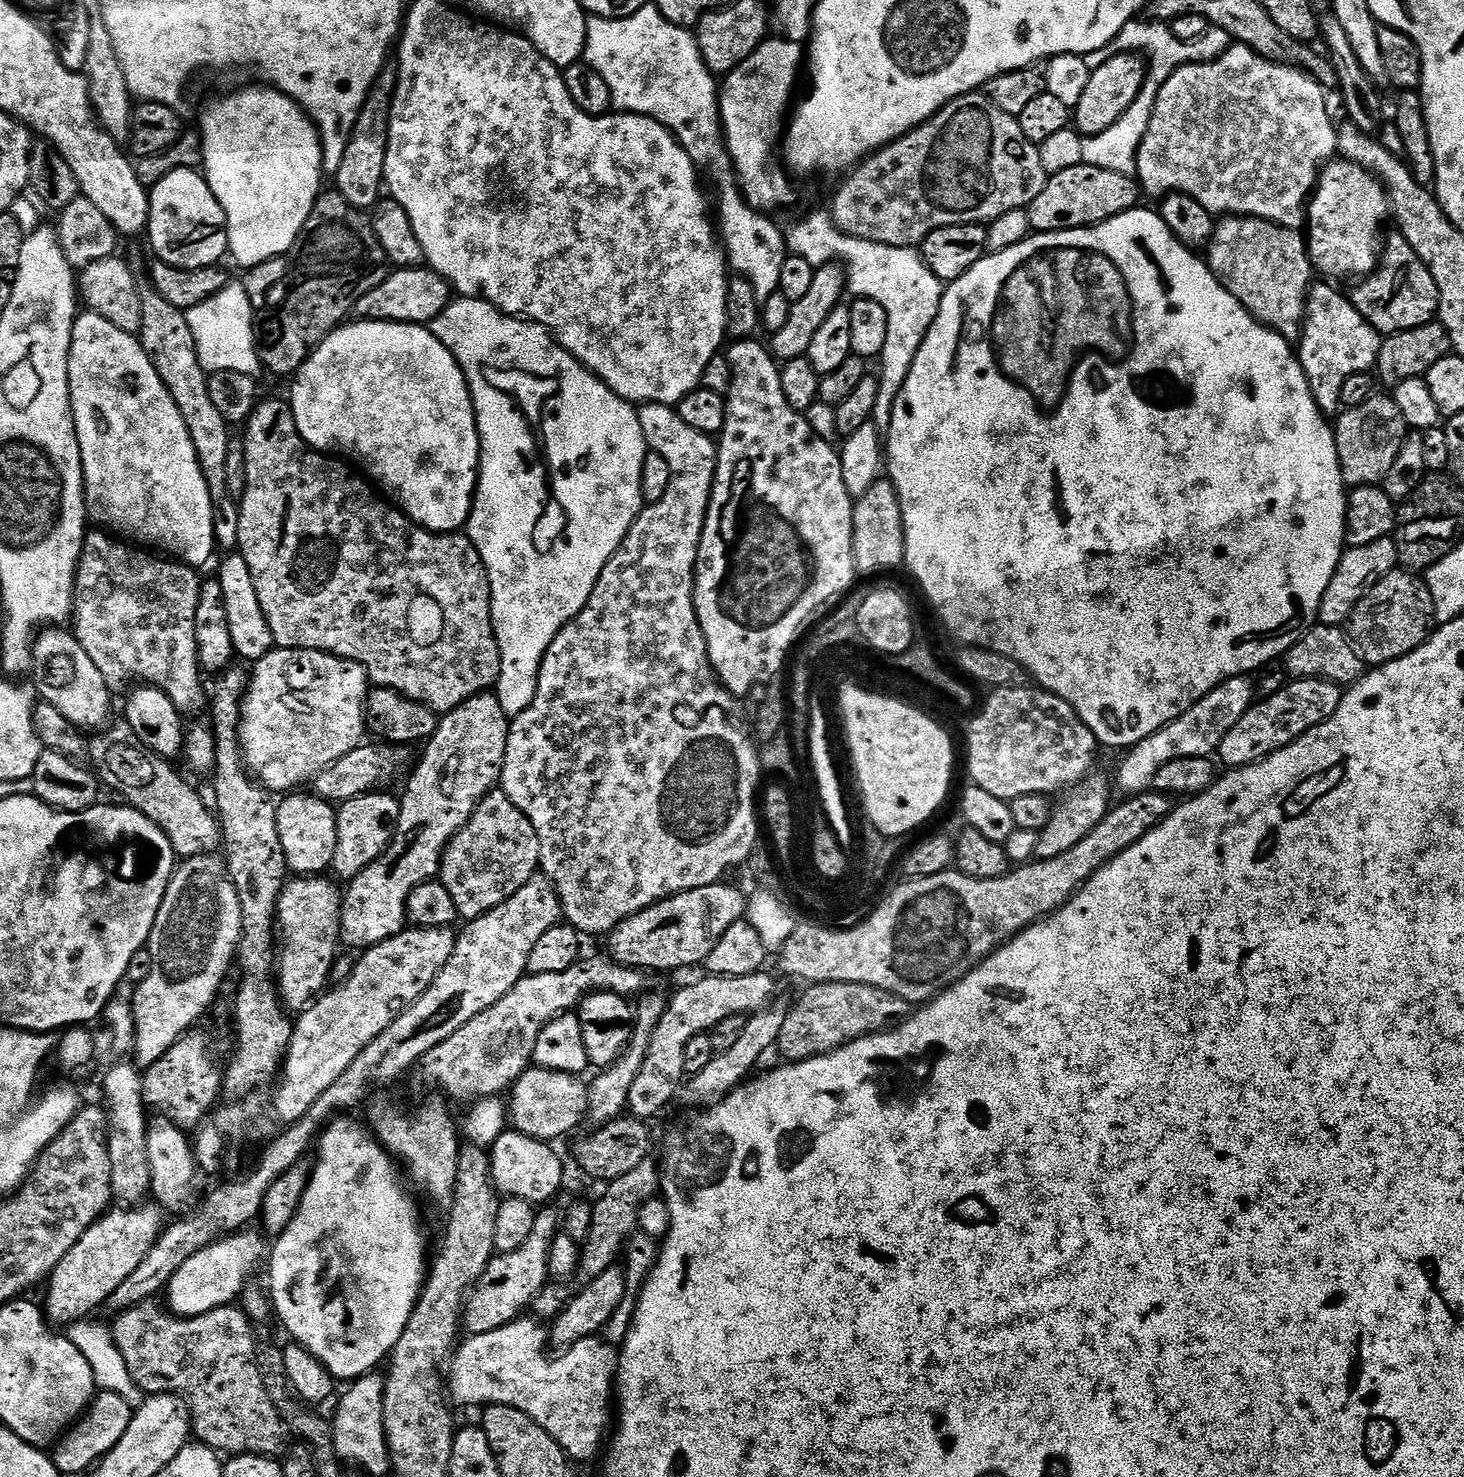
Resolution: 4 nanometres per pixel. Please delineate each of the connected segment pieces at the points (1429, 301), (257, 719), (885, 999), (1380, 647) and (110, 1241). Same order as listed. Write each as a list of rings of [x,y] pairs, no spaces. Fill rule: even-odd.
[[[1392,230],[1382,244],[1376,269],[1363,277],[1350,291],[1352,304],[1381,334],[1402,330],[1414,330],[1414,326],[1426,326],[1438,316],[1438,286],[1434,286],[1434,274],[1426,270],[1426,262],[1414,254],[1410,242],[1398,230]]]
[[[278,648],[272,649],[266,658],[255,661],[251,669],[250,679],[248,682],[248,691],[244,693],[244,705],[240,711],[240,751],[244,754],[245,765],[255,779],[259,780],[269,792],[273,794],[288,794],[299,784],[315,781],[316,775],[322,770],[326,770],[338,758],[350,754],[350,750],[360,747],[366,736],[366,725],[364,722],[364,703],[368,700],[368,689],[370,681],[368,672],[362,664],[353,660],[343,660],[341,656],[332,656],[328,652],[319,652],[309,648]]]
[[[826,982],[805,989],[797,998],[796,1005],[788,1008],[788,1017],[786,1022],[782,1022],[782,1034],[778,1034],[775,1046],[775,1051],[781,1052],[783,1059],[788,1062],[809,1060],[833,1052],[851,1040],[891,1030],[910,1015],[908,1001],[886,990],[858,982]]]
[[[1407,570],[1386,573],[1354,606],[1346,623],[1348,641],[1365,665],[1389,664],[1425,644],[1434,631],[1436,611],[1427,583]]]
[[[148,1202],[143,1206],[113,1207],[100,1219],[94,1221],[86,1230],[86,1234],[82,1234],[82,1238],[78,1238],[78,1242],[66,1254],[66,1258],[62,1258],[62,1262],[58,1262],[58,1266],[46,1281],[46,1289],[48,1288],[47,1319],[53,1325],[68,1326],[78,1320],[88,1320],[95,1308],[103,1309],[108,1303],[110,1294],[114,1294],[114,1290],[118,1290],[118,1286],[122,1286],[122,1282],[126,1282],[126,1278],[130,1278],[130,1274],[141,1266],[142,1260],[155,1246],[156,1240],[166,1227],[166,1219],[164,1220],[163,1215],[165,1216],[165,1213],[155,1203]]]

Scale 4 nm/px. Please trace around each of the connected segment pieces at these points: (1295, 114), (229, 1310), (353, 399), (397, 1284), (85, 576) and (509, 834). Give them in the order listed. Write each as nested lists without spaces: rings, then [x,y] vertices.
[[[1233,43],[1216,60],[1204,60],[1200,64],[1182,66],[1158,90],[1158,98],[1154,102],[1154,110],[1150,114],[1150,126],[1146,126],[1146,134],[1140,143],[1136,155],[1135,179],[1138,181],[1143,195],[1163,198],[1171,192],[1181,192],[1194,202],[1202,202],[1206,210],[1217,217],[1225,216],[1253,216],[1262,220],[1269,220],[1283,228],[1303,229],[1306,224],[1306,209],[1309,199],[1320,179],[1321,171],[1337,155],[1336,129],[1332,124],[1332,116],[1328,113],[1328,104],[1324,101],[1325,88],[1315,78],[1309,76],[1302,68],[1293,68],[1291,64],[1276,64],[1258,55],[1245,44]]]
[[[149,1302],[127,1308],[110,1324],[114,1342],[126,1362],[126,1370],[130,1370],[130,1378],[134,1378],[141,1392],[153,1396],[179,1396],[190,1413],[191,1435],[201,1445],[219,1454],[279,1457],[286,1448],[286,1425],[274,1402],[270,1402],[266,1386],[262,1386],[262,1374],[256,1365],[258,1340],[252,1337],[253,1321],[236,1306],[215,1308],[201,1316],[183,1317],[171,1315],[163,1307],[155,1308],[154,1305]]]
[[[360,318],[355,322],[357,324],[348,322],[333,329],[320,344],[311,349],[311,356],[295,374],[290,403],[298,434],[302,434],[305,444],[315,448],[317,452],[343,458],[353,465],[361,464],[364,467],[363,475],[378,486],[379,491],[418,527],[425,528],[428,532],[460,532],[467,525],[468,516],[472,512],[472,500],[476,497],[476,478],[480,474],[480,435],[476,425],[476,411],[472,405],[472,391],[468,389],[466,378],[454,354],[450,354],[450,350],[446,350],[446,346],[442,346],[442,342],[434,338],[431,327],[422,324],[397,324],[395,320]]]
[[[344,1118],[333,1119],[318,1136],[318,1143],[314,1148],[316,1160],[314,1159],[312,1164],[312,1177],[308,1179],[304,1197],[300,1199],[300,1205],[290,1226],[286,1226],[282,1235],[275,1237],[273,1244],[276,1245],[273,1248],[271,1245],[270,1260],[272,1256],[272,1265],[268,1268],[269,1285],[267,1284],[267,1287],[270,1289],[271,1307],[274,1309],[275,1315],[277,1312],[284,1319],[284,1328],[292,1335],[291,1339],[314,1358],[320,1360],[324,1364],[325,1370],[337,1381],[351,1382],[369,1375],[375,1369],[372,1367],[380,1359],[383,1361],[391,1353],[398,1338],[402,1338],[402,1330],[406,1330],[406,1322],[410,1322],[410,1314],[414,1310],[417,1298],[420,1297],[421,1288],[424,1287],[426,1256],[424,1260],[424,1236],[420,1233],[420,1216],[416,1213],[415,1202],[404,1193],[405,1185],[402,1183],[397,1161],[369,1129],[367,1132],[362,1125],[355,1124],[352,1120],[342,1119]]]
[[[89,531],[76,573],[76,598],[74,601],[74,624],[76,620],[76,628],[74,627],[74,635],[76,641],[82,646],[82,650],[86,650],[86,654],[90,654],[90,659],[94,661],[94,666],[98,666],[98,670],[102,670],[102,678],[106,678],[109,688],[119,690],[119,688],[126,687],[127,684],[161,688],[166,694],[166,698],[170,698],[170,702],[174,702],[174,706],[181,714],[200,712],[203,708],[205,711],[206,680],[204,684],[203,678],[205,679],[205,677],[202,675],[200,659],[198,658],[198,642],[196,641],[196,615],[198,614],[198,600],[202,583],[202,576],[200,575],[201,573],[197,569],[189,568],[188,565],[179,563],[175,559],[161,558],[151,551],[141,550],[136,546],[129,546],[127,543],[113,538],[107,531]]]
[[[493,790],[476,805],[476,813],[456,831],[454,839],[448,843],[444,850],[444,859],[440,862],[440,883],[450,890],[450,898],[454,898],[457,917],[465,921],[477,920],[478,917],[484,916],[490,910],[502,906],[506,898],[518,894],[522,886],[526,886],[536,875],[540,867],[540,847],[538,846],[538,836],[534,834],[534,828],[510,802],[510,798],[502,790]]]

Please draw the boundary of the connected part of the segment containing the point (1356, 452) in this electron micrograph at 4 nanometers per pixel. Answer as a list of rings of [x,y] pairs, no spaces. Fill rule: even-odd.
[[[1374,394],[1362,406],[1344,408],[1335,417],[1334,431],[1338,446],[1339,477],[1349,489],[1383,485],[1399,451],[1408,440],[1410,429],[1402,410],[1392,401],[1391,395]]]

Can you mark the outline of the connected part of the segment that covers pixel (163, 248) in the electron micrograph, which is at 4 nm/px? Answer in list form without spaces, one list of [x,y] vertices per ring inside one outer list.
[[[175,168],[149,191],[146,237],[152,243],[152,256],[187,272],[215,268],[228,251],[226,214],[214,198],[208,181],[196,168]]]

